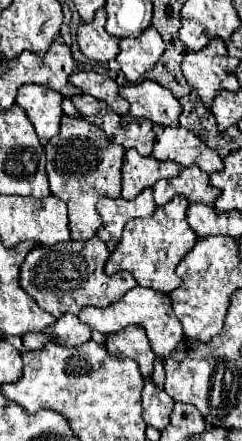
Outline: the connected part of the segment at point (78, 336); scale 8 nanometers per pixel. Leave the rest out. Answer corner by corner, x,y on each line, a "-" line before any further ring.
64,314
62,318
58,318
56,324
48,328
48,334
54,334
56,342
64,346
78,346
92,338
92,330
82,324
76,314

